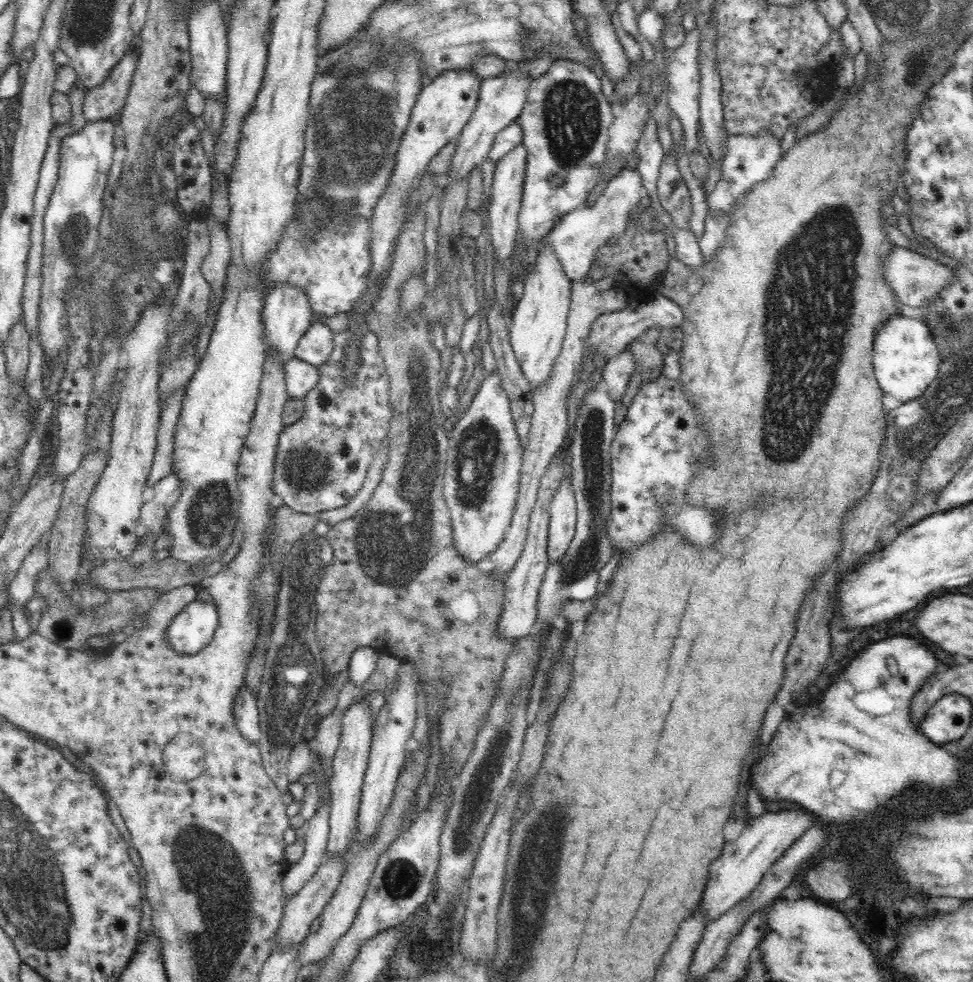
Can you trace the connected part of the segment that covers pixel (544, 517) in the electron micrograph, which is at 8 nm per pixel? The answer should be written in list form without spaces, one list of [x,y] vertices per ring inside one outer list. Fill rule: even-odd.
[[[558,450],[552,457],[542,477],[537,494],[537,501],[535,502],[533,511],[530,513],[525,546],[520,558],[516,561],[516,564],[514,564],[514,568],[510,570],[509,575],[504,580],[504,606],[502,606],[502,614],[500,614],[500,618],[498,618],[498,624],[496,624],[496,635],[498,635],[498,637],[518,639],[520,636],[526,636],[526,634],[530,634],[530,630],[533,630],[536,622],[536,600],[546,568],[549,565],[549,556],[547,553],[547,536],[550,522],[549,508],[554,492],[558,490],[558,486],[560,486],[560,482],[562,482],[564,478],[564,460],[562,455],[560,455],[560,450]]]

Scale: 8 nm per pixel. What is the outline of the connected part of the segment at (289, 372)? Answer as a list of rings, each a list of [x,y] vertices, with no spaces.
[[[294,357],[284,364],[285,383],[288,397],[292,400],[304,400],[308,392],[312,392],[312,388],[320,378],[318,367],[308,364],[305,360]]]

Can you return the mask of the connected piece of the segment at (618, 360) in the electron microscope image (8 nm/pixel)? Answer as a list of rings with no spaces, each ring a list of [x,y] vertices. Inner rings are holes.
[[[631,351],[620,352],[616,356],[612,356],[604,365],[602,373],[603,382],[608,387],[608,393],[611,400],[620,403],[631,374],[636,368],[634,357]]]

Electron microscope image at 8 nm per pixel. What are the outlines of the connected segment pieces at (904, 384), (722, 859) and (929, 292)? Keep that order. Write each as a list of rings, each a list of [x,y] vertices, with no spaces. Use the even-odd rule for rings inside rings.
[[[901,313],[890,316],[890,320],[878,327],[872,350],[875,377],[884,393],[883,411],[889,414],[901,404],[922,397],[936,378],[942,361],[934,336],[923,319],[908,318]]]
[[[801,808],[777,812],[765,811],[756,818],[751,817],[738,838],[732,842],[725,843],[721,855],[712,861],[711,867],[709,868],[710,876],[700,904],[701,912],[705,914],[705,920],[710,921],[718,918],[718,916],[722,916],[730,908],[734,908],[740,900],[744,900],[760,884],[760,880],[762,880],[768,868],[790,848],[790,845],[797,838],[800,838],[804,834],[804,831],[811,824],[812,817],[806,813],[806,809],[803,811]]]
[[[894,246],[892,252],[886,256],[884,264],[884,275],[888,286],[894,292],[895,300],[900,308],[926,308],[948,284],[952,284],[956,270],[943,266],[934,258],[926,258],[918,252],[901,246]]]

